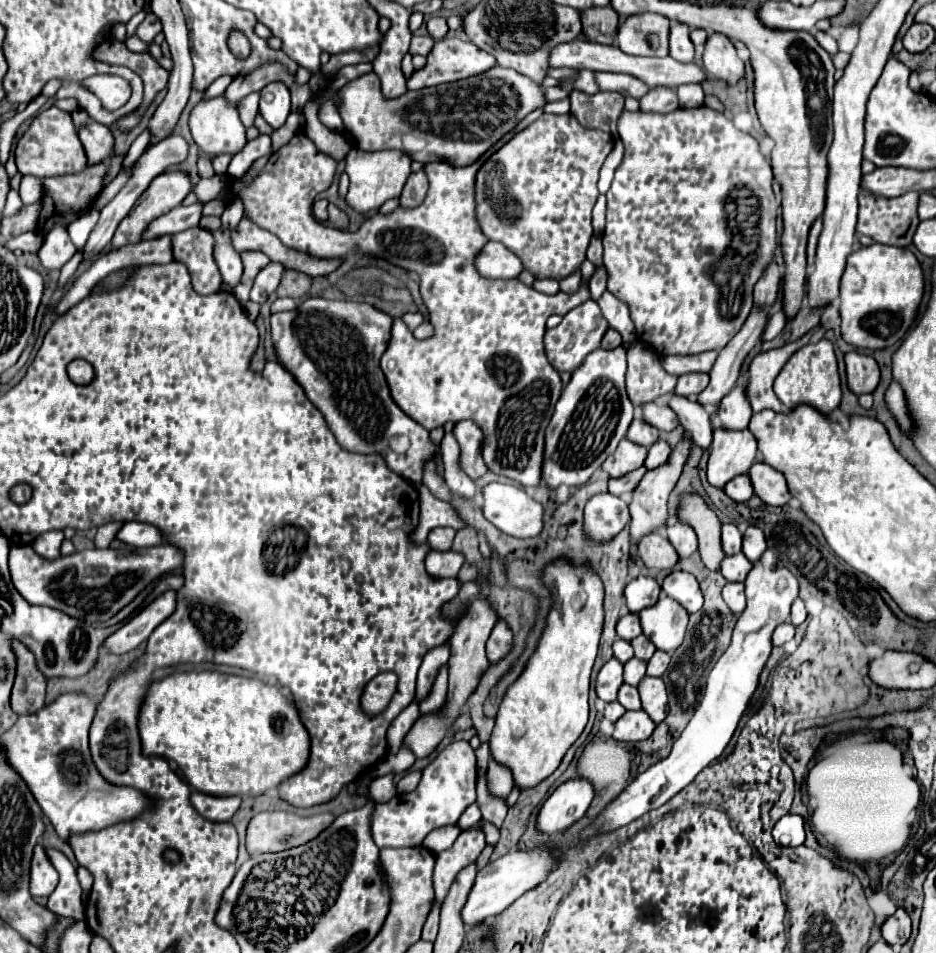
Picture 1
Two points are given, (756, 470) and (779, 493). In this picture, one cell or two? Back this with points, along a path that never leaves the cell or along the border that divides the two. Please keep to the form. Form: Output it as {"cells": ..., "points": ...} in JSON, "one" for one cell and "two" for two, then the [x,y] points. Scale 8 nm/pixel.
{"cells":"one","points":[[763,485]]}

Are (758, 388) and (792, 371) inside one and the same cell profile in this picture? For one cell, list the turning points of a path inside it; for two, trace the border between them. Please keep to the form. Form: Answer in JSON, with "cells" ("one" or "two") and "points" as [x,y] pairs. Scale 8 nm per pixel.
{"cells":"two","points":[[774,390],[775,380],[781,373],[782,367],[787,363],[787,360],[801,346],[809,343]]}

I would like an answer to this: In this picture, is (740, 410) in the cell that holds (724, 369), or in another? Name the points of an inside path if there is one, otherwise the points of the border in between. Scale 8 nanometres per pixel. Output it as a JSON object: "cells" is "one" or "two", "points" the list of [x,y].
{"cells":"two","points":[[727,394],[741,381]]}

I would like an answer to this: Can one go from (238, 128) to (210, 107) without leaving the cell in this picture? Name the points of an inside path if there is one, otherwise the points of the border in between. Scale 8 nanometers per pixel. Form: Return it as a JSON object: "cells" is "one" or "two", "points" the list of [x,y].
{"cells":"one","points":[[225,114]]}

